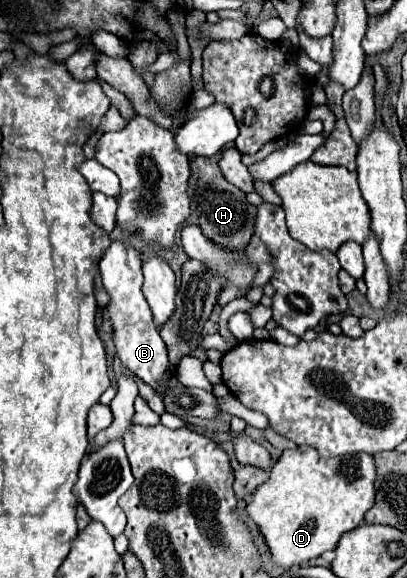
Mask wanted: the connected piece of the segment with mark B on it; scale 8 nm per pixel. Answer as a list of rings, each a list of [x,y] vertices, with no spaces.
[[[113,240],[105,258],[101,258],[99,268],[101,268],[101,276],[103,276],[103,286],[111,296],[107,312],[109,312],[111,324],[113,324],[113,342],[115,342],[119,360],[127,366],[127,370],[131,374],[145,380],[151,388],[165,390],[167,380],[169,380],[169,376],[165,372],[165,370],[169,370],[167,348],[159,336],[159,328],[153,324],[153,316],[147,306],[147,300],[141,294],[143,272],[141,272],[139,250],[133,248],[125,240]]]

